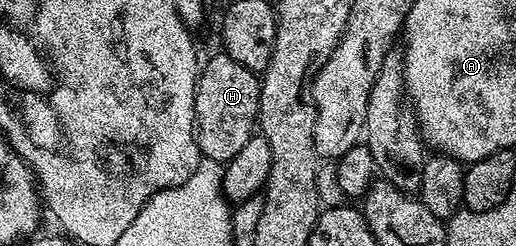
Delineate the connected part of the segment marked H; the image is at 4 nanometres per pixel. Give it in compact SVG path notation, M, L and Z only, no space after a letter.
M222 50L216 51L216 56L211 56L202 61L199 69L199 79L195 82L195 137L197 138L197 146L199 147L200 157L216 162L228 162L235 159L237 154L241 154L242 148L249 142L251 136L256 135L257 121L259 119L259 86L260 77L256 73L250 72L245 66L241 66L241 62L233 62L233 58L229 58L229 54Z

